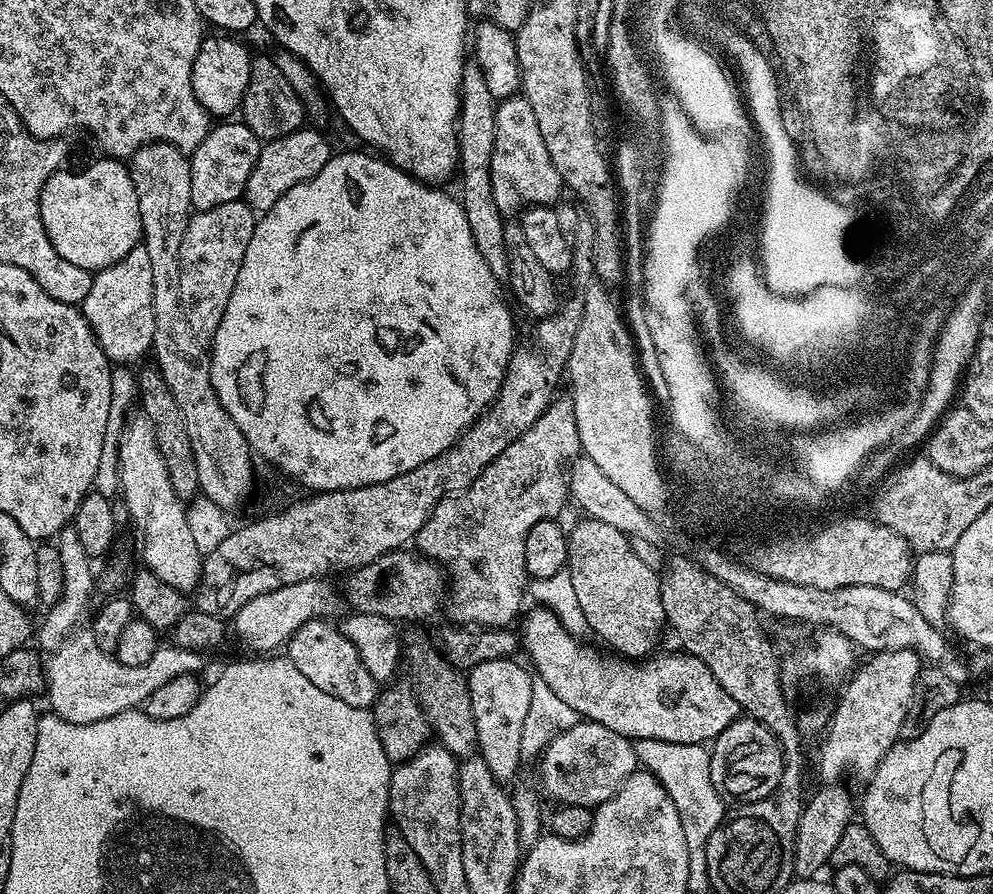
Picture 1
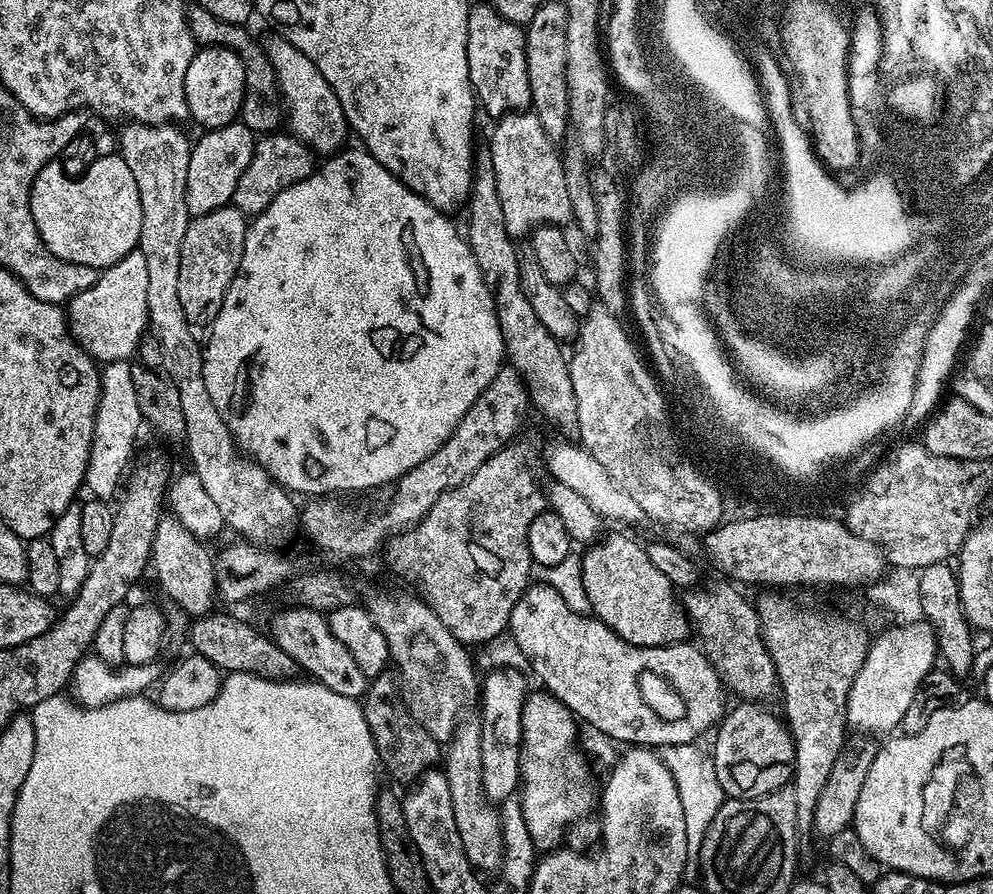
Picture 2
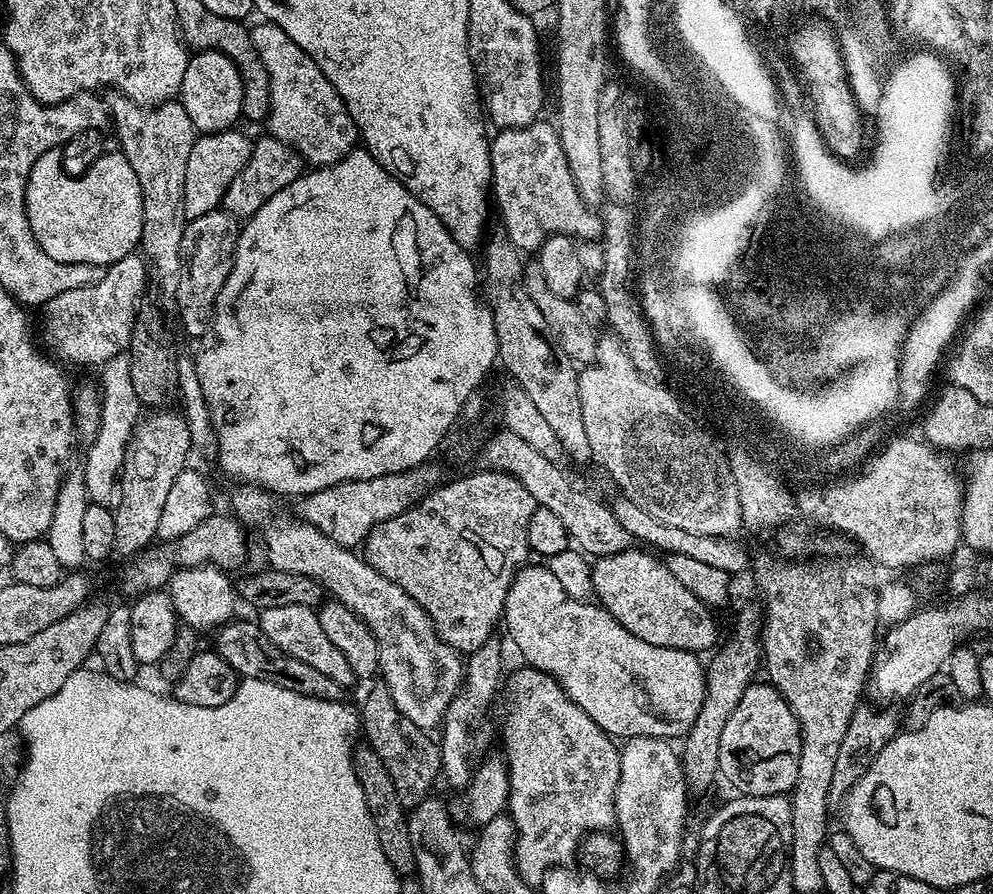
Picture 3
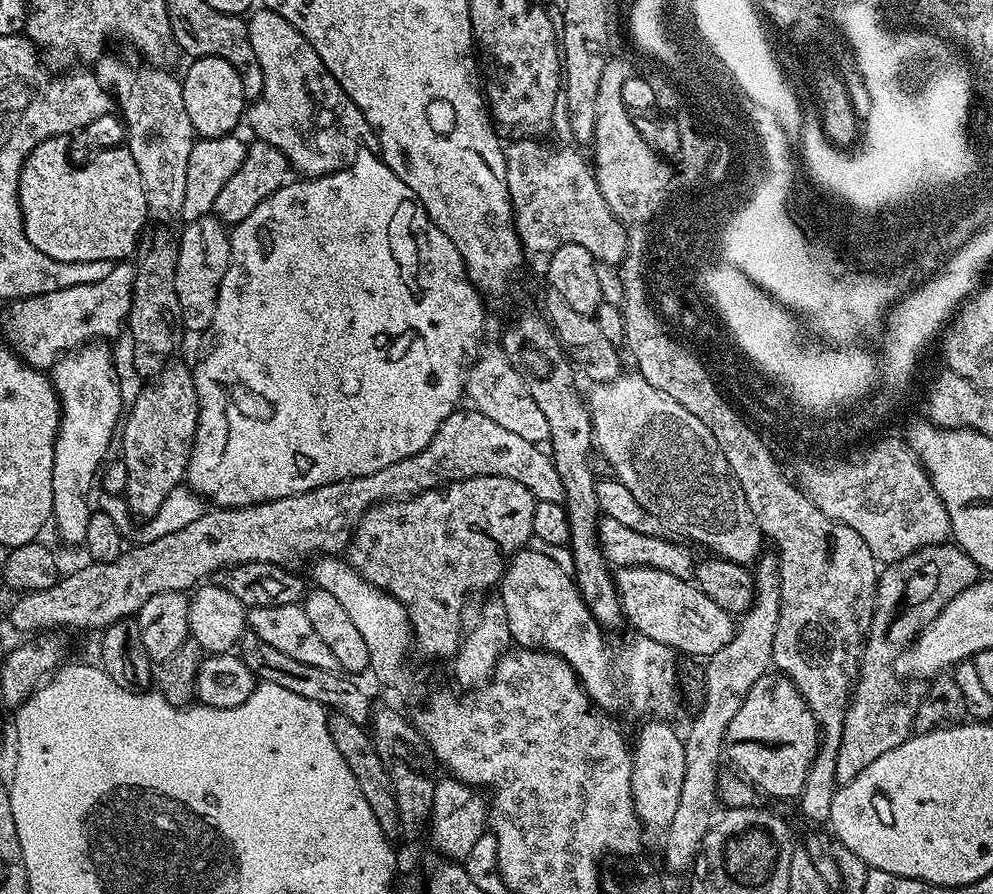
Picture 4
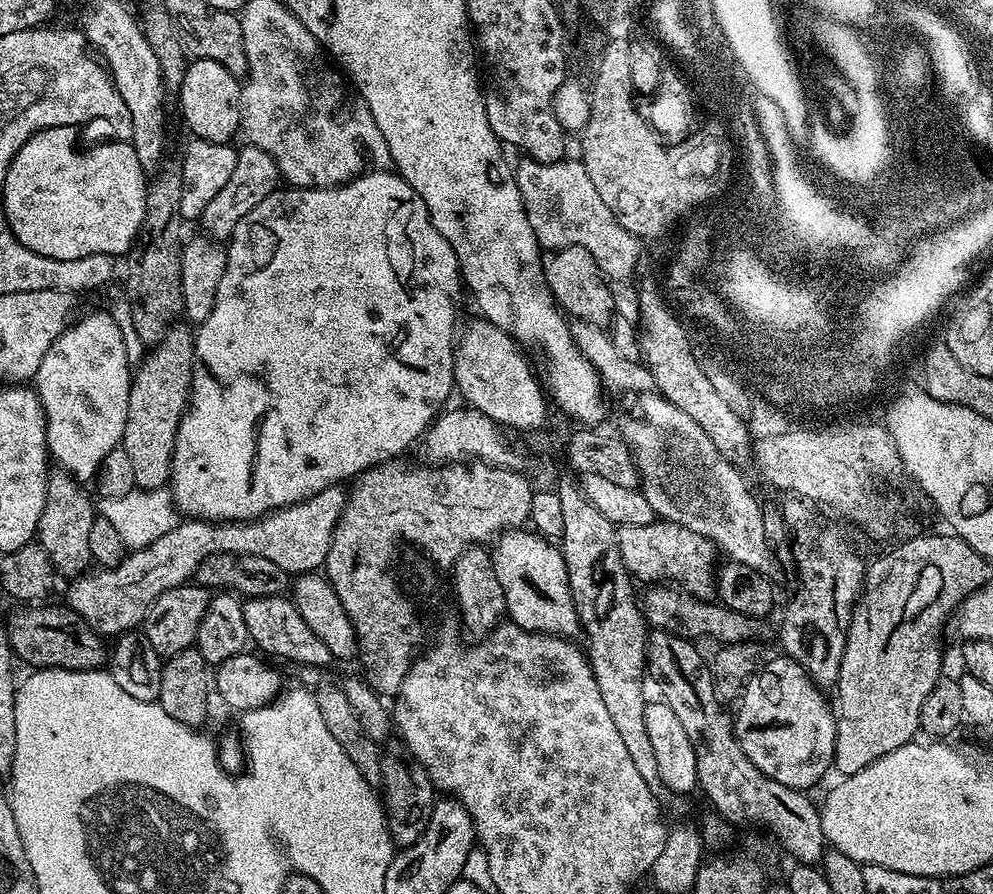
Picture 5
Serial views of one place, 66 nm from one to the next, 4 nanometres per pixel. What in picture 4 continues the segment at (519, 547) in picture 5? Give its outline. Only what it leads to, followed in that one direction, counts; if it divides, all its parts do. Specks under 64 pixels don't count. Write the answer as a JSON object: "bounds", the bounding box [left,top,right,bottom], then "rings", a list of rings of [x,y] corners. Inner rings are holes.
{"bounds":[498,550,681,722],"rings":[[[521,550],[511,557],[504,569],[504,579],[498,585],[498,598],[506,606],[506,618],[510,622],[510,634],[513,641],[521,648],[539,648],[541,652],[553,652],[560,656],[576,671],[580,685],[586,690],[592,703],[609,714],[616,714],[619,708],[629,708],[632,712],[649,712],[649,717],[664,722],[680,708],[681,693],[678,691],[677,653],[662,642],[652,641],[646,636],[633,635],[633,640],[625,644],[608,645],[605,629],[590,614],[586,602],[580,597],[575,579],[562,570],[547,556],[544,550],[528,552]]]}

